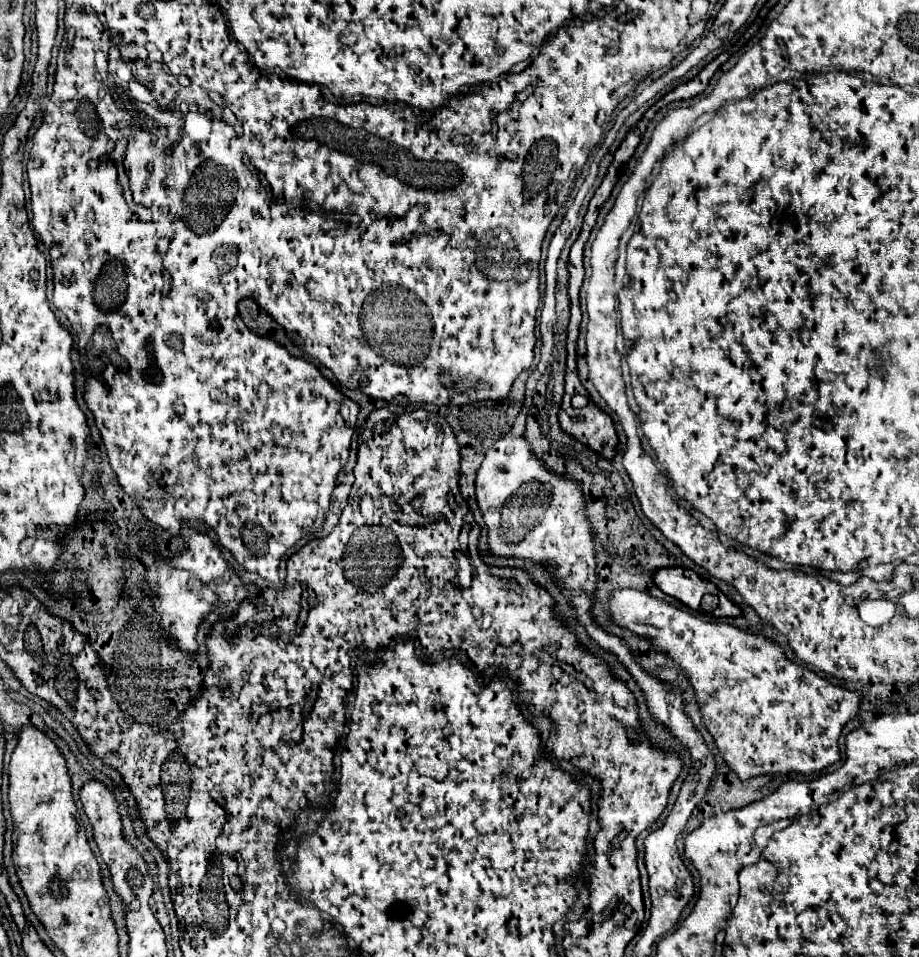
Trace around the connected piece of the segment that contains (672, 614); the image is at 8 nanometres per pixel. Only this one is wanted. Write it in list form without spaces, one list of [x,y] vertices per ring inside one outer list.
[[[637,589],[613,591],[607,605],[617,625],[625,625],[637,635],[647,635],[653,649],[669,653],[669,657],[681,667],[681,671],[687,673],[697,693],[707,729],[715,737],[727,765],[741,779],[791,771],[809,775],[839,761],[839,733],[843,731],[843,725],[847,721],[857,717],[863,699],[861,691],[849,691],[825,677],[815,675],[811,669],[797,665],[795,661],[787,659],[781,645],[763,635],[751,635],[729,623],[703,621],[683,609],[669,605],[667,601],[659,601]]]

